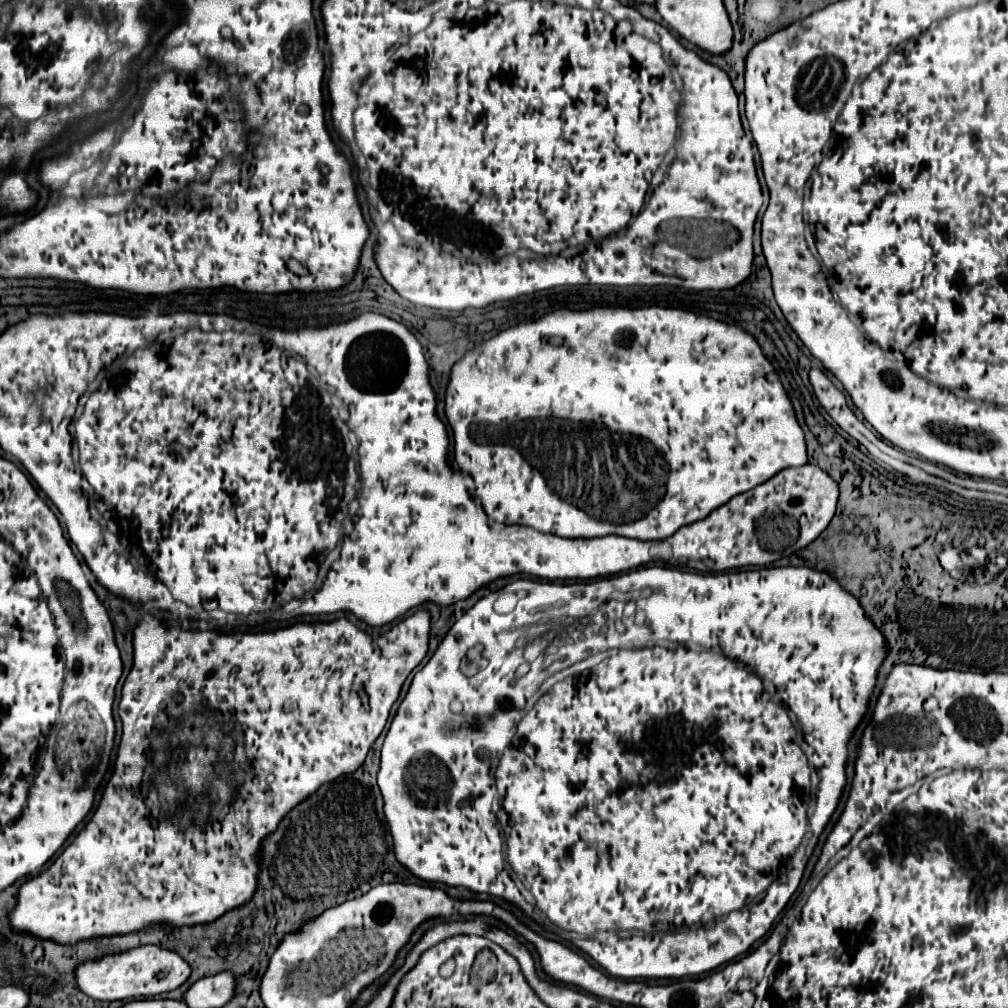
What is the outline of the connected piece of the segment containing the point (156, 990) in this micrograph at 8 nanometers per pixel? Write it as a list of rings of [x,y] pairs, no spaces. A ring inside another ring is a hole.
[[[144,946],[116,956],[104,956],[104,960],[92,960],[90,964],[80,964],[80,968],[76,968],[76,978],[80,990],[96,1000],[136,1000],[180,988],[190,978],[190,964],[176,952]]]

